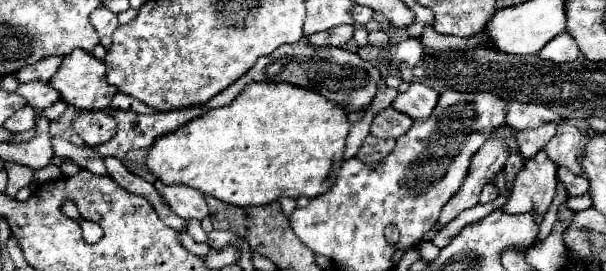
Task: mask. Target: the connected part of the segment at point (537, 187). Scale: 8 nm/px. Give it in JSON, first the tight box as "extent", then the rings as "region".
{"extent":[504,150,556,222],"region":[[[540,150],[534,158],[524,162],[524,168],[518,172],[512,188],[512,196],[504,206],[508,214],[522,214],[536,210],[538,222],[554,200],[556,190],[556,162],[548,158],[544,150]]]}

